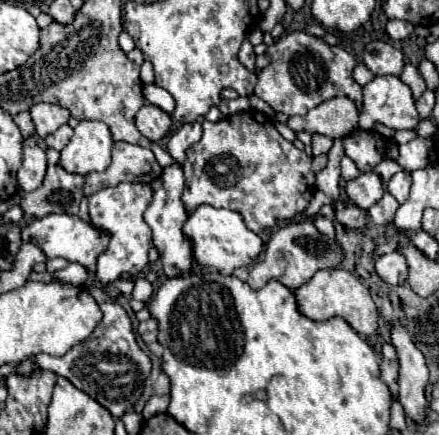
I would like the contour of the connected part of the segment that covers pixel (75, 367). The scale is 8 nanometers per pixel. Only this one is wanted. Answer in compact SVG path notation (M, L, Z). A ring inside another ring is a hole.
M103 303L101 311L103 311L103 319L95 327L95 331L85 341L77 343L69 353L65 353L65 357L53 357L41 353L35 357L35 361L39 363L41 369L53 371L69 379L77 389L85 391L89 397L99 401L113 417L121 417L139 401L145 379L151 373L151 359L137 345L131 319L119 303ZM125 337L131 337L131 347Z

